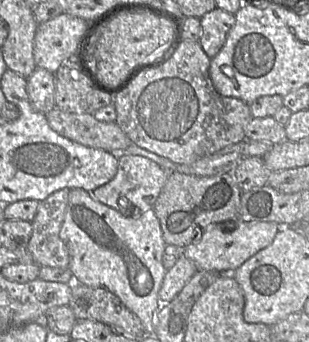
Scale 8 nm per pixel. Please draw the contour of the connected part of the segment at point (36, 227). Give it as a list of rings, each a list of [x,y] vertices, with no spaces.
[[[60,189],[38,201],[37,212],[31,221],[32,232],[26,249],[36,264],[69,269],[67,248],[59,237],[65,217],[70,189]]]

